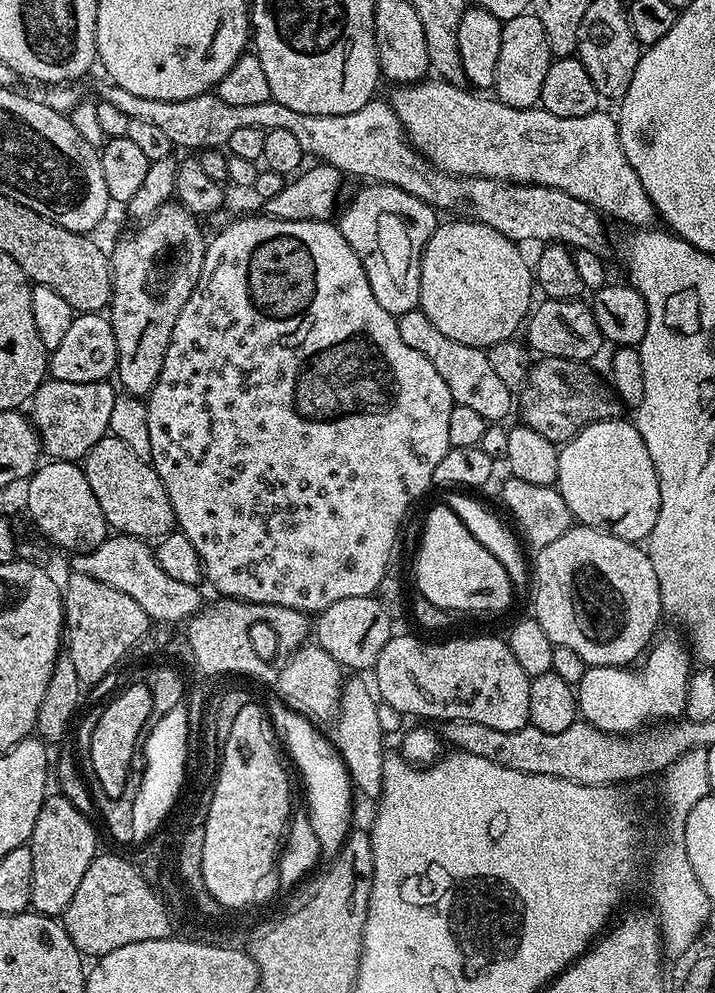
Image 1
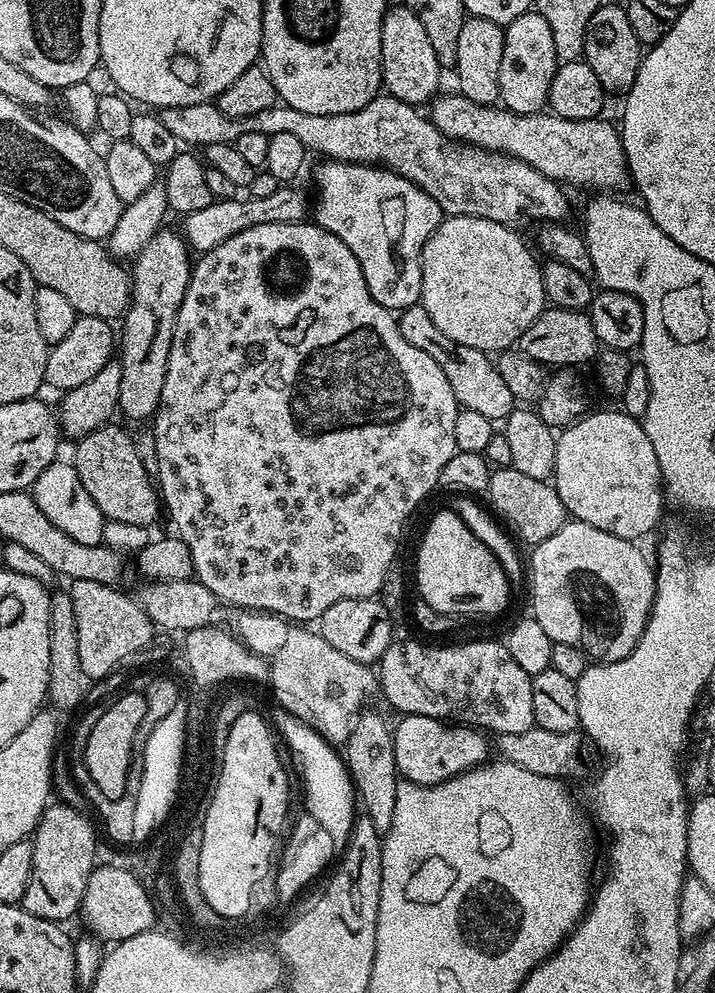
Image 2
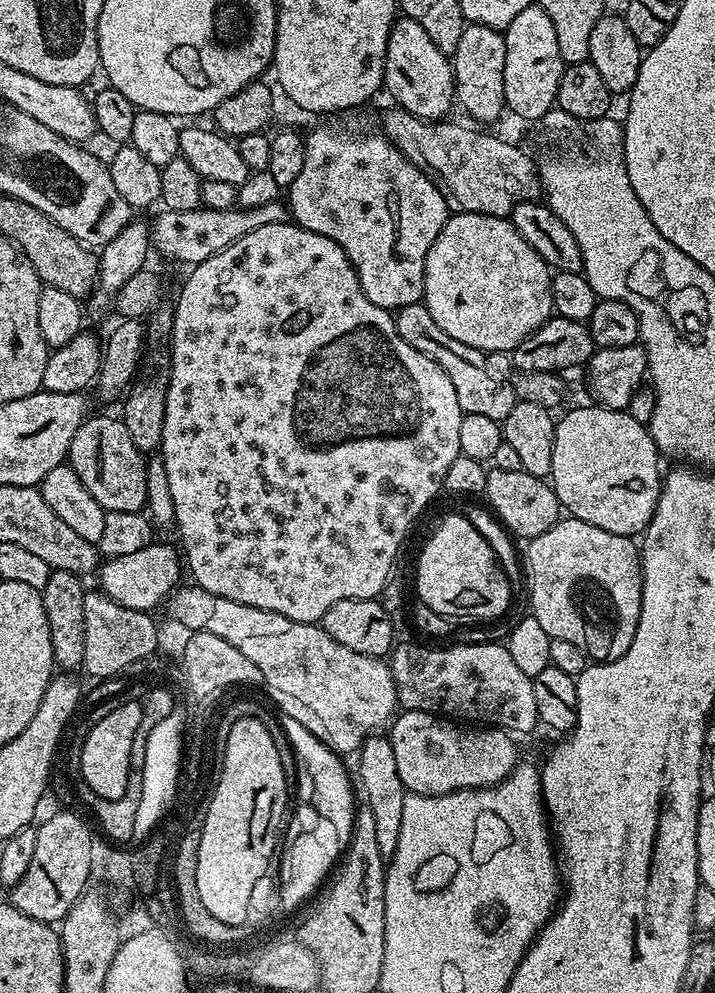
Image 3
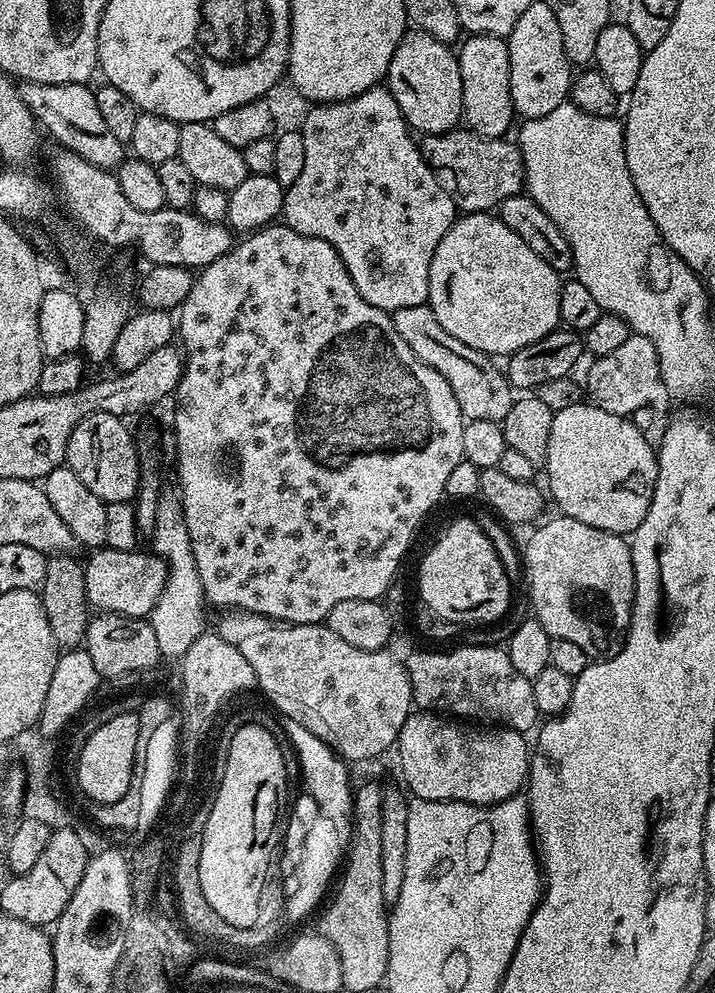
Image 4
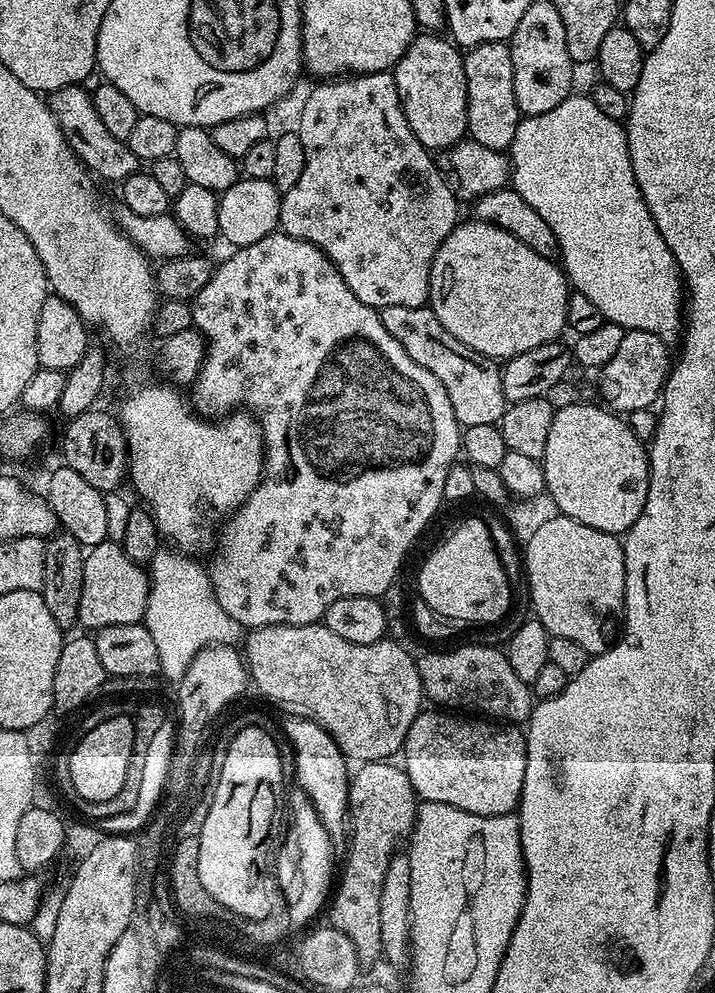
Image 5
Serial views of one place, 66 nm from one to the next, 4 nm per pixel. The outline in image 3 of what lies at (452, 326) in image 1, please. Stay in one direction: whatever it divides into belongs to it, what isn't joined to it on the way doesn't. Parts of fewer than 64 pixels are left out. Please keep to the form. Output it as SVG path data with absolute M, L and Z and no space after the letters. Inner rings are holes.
M458 212L449 215L447 222L442 226L438 238L434 238L434 246L426 254L426 266L424 267L424 298L422 303L430 310L430 318L450 334L450 338L458 338L458 342L466 342L466 346L474 346L479 352L493 354L492 352L511 353L512 349L518 347L522 341L528 337L531 332L538 330L546 321L552 319L554 313L552 310L552 295L550 286L552 285L553 273L548 264L543 260L535 250L514 230L511 219L503 216L487 216L486 214L466 214Z

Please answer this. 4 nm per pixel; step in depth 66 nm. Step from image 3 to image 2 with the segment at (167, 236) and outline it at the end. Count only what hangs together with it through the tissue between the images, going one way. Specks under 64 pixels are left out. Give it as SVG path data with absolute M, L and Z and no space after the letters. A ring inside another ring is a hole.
M277 186L274 194L266 194L265 196L249 195L248 200L240 200L241 198L233 198L230 200L213 199L210 206L204 207L202 210L194 210L194 214L183 217L184 232L183 239L188 241L188 247L193 253L203 254L214 250L214 246L222 246L222 242L226 242L226 238L234 238L234 234L242 234L242 230L250 230L250 226L266 226L267 224L299 224L305 219L304 216L310 212L310 196L307 196L300 188L292 188L296 186Z

